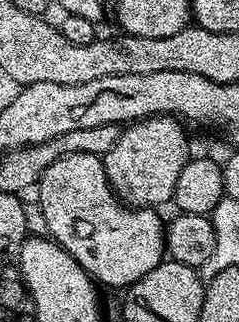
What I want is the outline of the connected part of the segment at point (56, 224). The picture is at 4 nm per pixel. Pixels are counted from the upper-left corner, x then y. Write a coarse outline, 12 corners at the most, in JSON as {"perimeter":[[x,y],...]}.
{"perimeter":[[99,156],[38,178],[49,238],[95,284],[164,262],[164,219],[126,206]]}

